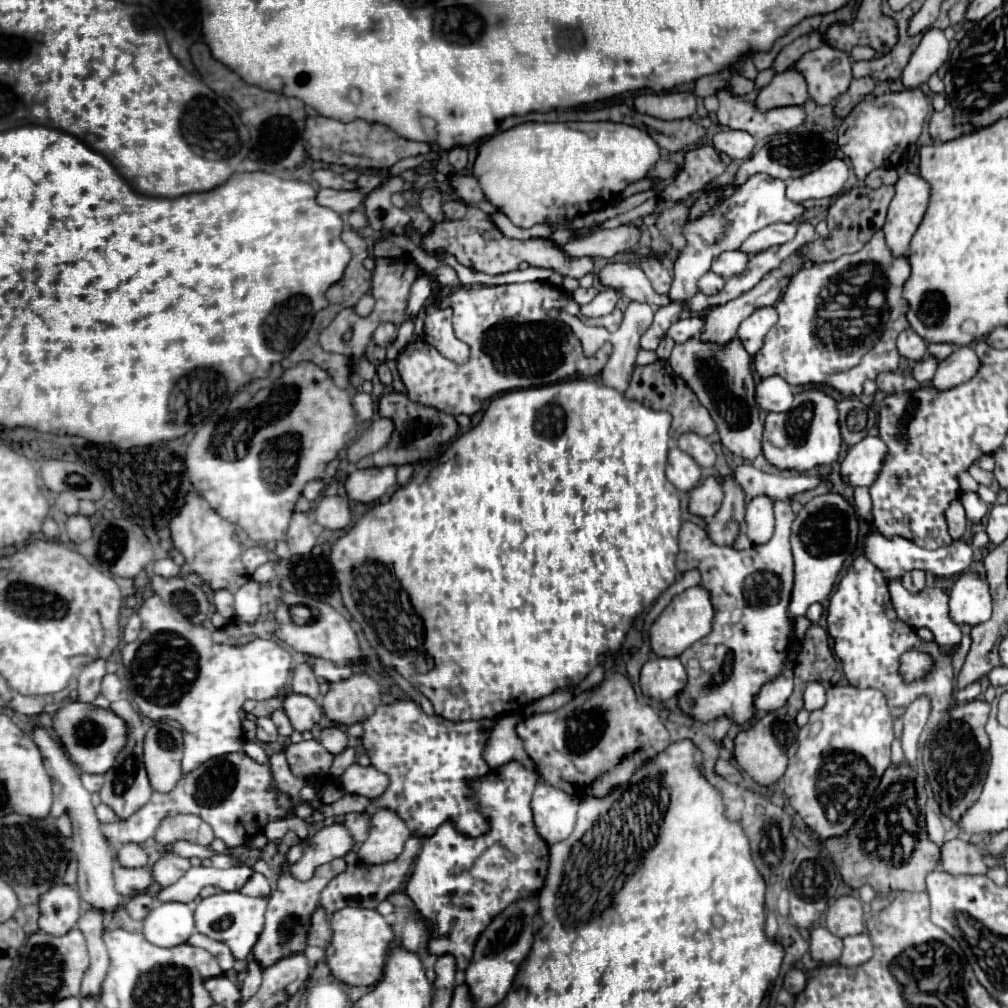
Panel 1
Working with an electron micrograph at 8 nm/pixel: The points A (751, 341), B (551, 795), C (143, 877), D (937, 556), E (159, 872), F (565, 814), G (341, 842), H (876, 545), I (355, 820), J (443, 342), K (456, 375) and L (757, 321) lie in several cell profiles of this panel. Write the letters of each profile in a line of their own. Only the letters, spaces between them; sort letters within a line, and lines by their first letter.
A L
B F
C
D H
E
G
I
J
K

